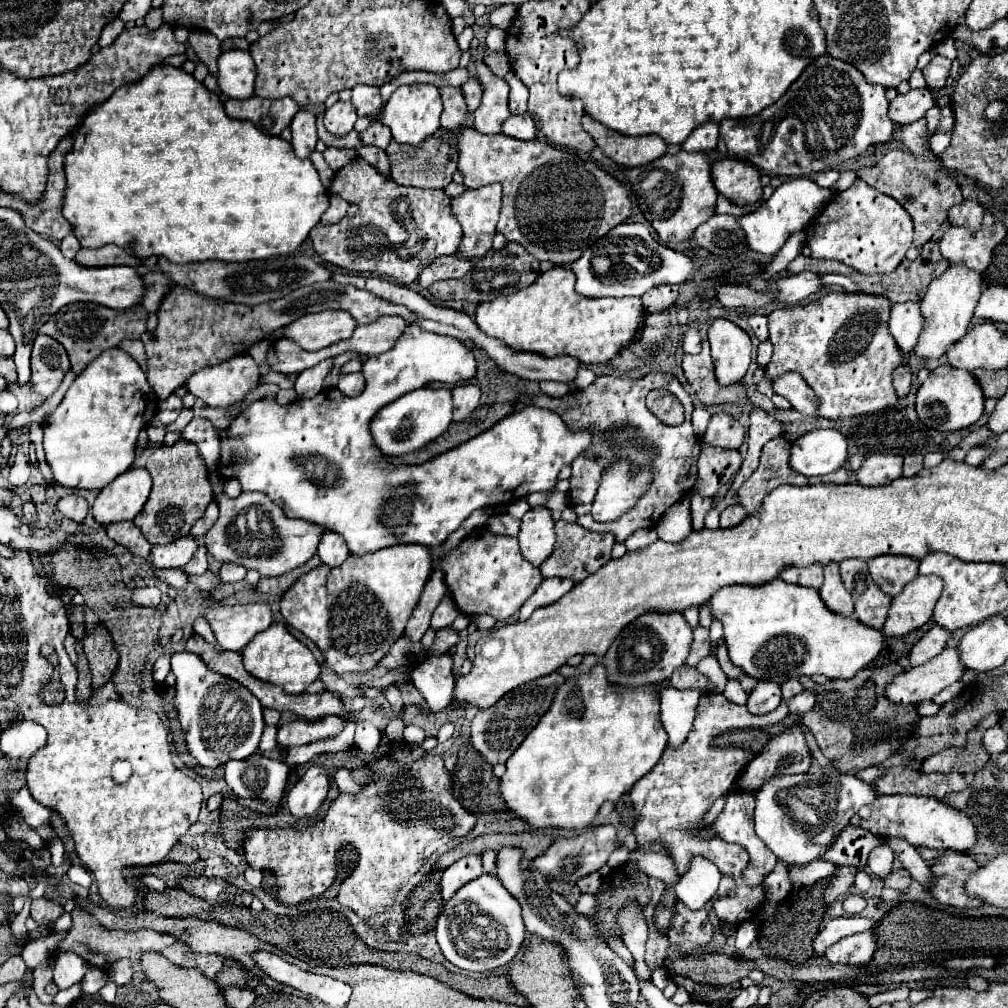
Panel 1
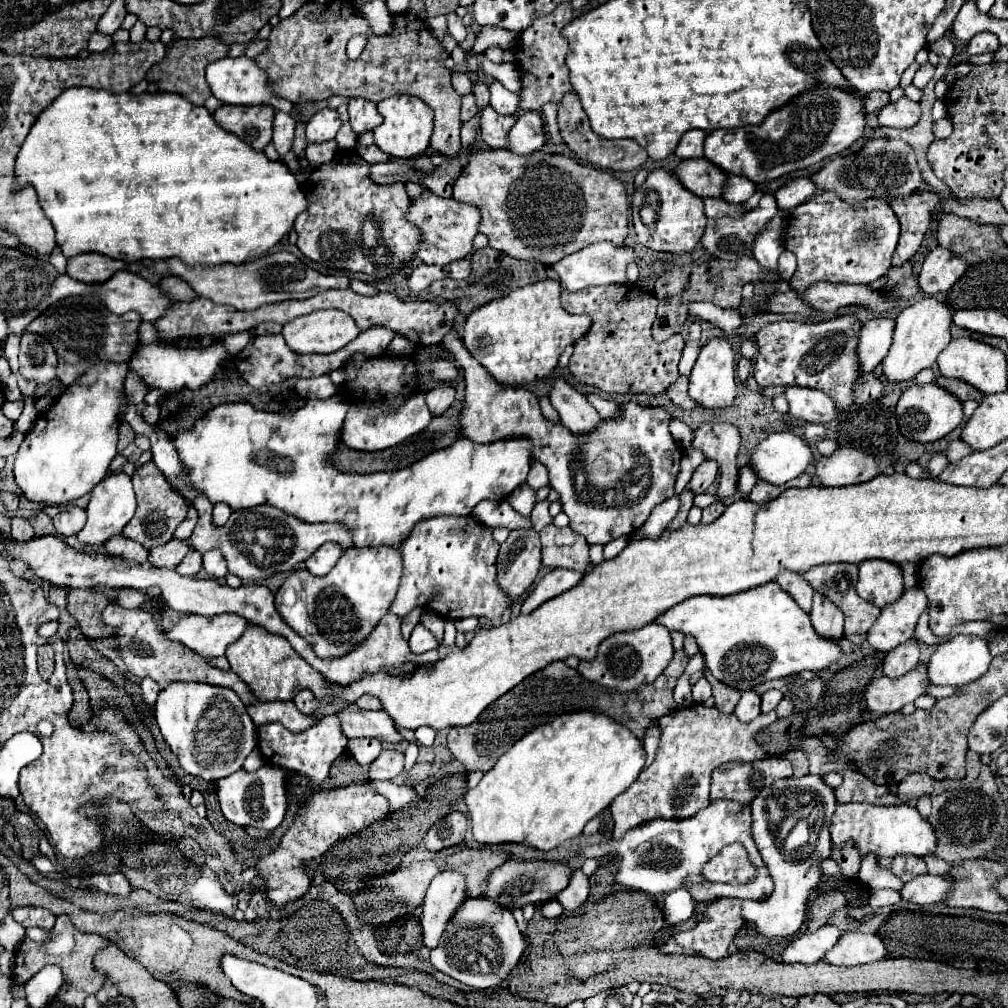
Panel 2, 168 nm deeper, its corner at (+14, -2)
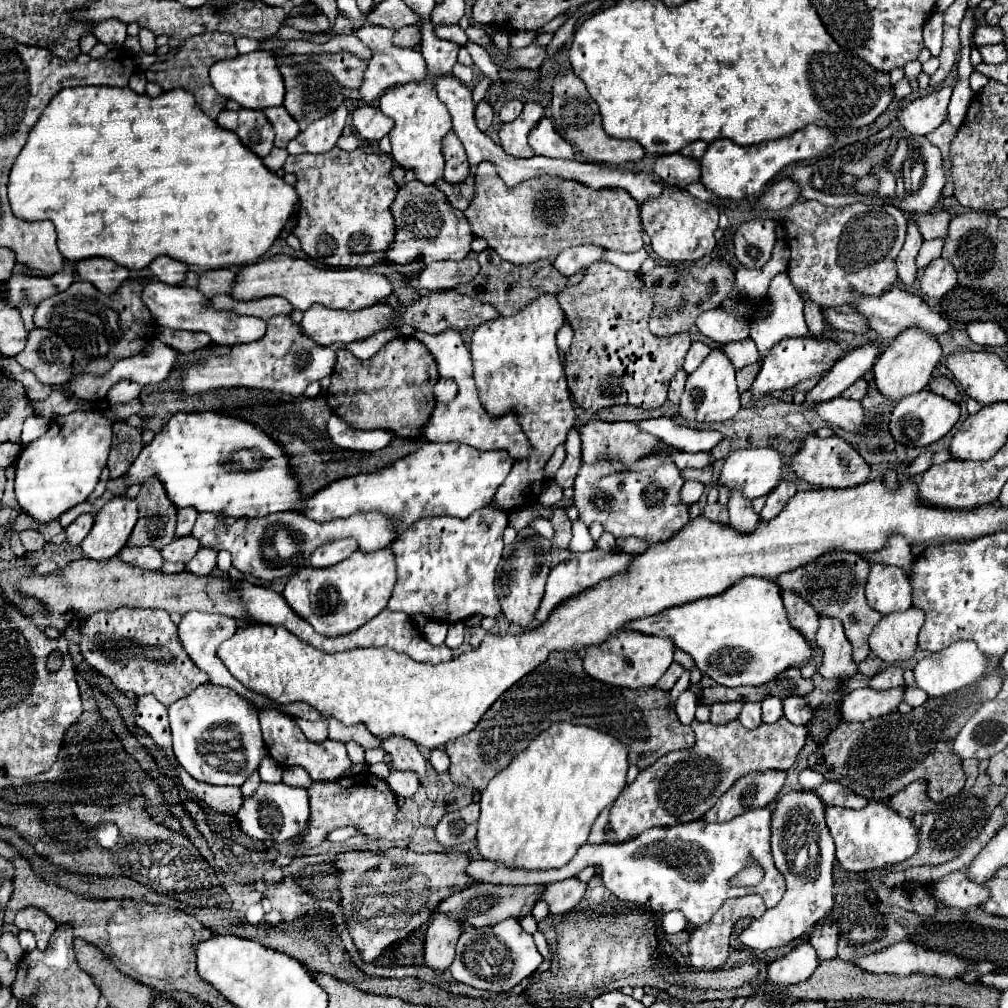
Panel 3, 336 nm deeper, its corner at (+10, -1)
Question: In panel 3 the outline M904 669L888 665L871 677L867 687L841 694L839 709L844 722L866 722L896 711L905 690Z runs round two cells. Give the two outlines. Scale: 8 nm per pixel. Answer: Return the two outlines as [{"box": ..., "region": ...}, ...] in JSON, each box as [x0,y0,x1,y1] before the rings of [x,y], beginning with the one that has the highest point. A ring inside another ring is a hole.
[{"box":[867,665,905,691],"region":[[[888,665],[881,669],[875,676],[871,677],[867,687],[875,691],[890,690],[890,688],[905,687],[903,678],[904,669],[900,665]]]},{"box":[839,687,905,722],"region":[[[869,687],[841,694],[839,709],[844,722],[866,722],[896,711],[902,702],[905,687],[875,691]]]}]

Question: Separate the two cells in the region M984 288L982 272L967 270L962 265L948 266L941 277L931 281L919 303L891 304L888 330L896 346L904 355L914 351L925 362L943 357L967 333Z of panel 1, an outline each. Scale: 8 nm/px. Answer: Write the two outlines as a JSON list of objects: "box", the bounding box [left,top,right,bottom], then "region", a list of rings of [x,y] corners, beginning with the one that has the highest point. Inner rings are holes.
[{"box":[913,265,985,361],"region":[[[962,265],[948,266],[945,273],[931,281],[925,296],[920,299],[920,314],[923,317],[923,329],[919,333],[913,351],[919,359],[929,361],[946,355],[954,343],[963,339],[968,331],[974,309],[985,288],[982,272],[967,270]]]},{"box":[888,302,923,355],"region":[[[918,302],[891,304],[888,330],[904,355],[908,355],[915,348],[921,329],[923,317]]]}]

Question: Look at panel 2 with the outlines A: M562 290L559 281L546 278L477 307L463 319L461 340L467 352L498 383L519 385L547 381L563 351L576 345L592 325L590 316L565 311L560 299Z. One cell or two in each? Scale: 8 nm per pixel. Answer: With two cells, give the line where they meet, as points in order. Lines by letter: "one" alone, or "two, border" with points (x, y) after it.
A: one

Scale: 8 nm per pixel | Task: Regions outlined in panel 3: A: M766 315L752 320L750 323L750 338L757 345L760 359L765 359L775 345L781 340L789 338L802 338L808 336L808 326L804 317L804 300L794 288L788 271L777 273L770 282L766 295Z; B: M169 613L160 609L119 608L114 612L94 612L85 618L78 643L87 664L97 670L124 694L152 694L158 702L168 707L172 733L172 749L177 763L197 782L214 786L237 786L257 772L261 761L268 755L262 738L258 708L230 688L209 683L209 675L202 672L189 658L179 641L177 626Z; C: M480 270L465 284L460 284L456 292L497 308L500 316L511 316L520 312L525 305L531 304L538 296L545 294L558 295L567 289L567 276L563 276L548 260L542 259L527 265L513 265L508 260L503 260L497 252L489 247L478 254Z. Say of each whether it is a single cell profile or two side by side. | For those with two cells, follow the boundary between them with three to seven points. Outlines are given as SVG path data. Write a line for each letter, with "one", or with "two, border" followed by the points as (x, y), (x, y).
A: one
B: two, border (208, 683), (195, 687), (168, 707)
C: one

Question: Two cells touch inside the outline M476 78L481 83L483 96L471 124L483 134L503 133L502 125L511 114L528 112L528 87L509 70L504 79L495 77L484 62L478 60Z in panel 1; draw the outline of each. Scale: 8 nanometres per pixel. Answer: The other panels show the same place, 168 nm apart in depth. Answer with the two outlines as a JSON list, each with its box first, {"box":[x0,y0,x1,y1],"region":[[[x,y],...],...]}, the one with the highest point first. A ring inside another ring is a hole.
[{"box":[471,60,511,135],"region":[[[478,60],[476,78],[481,83],[483,96],[471,124],[483,134],[498,135],[503,133],[502,125],[511,116],[508,107],[509,87],[500,77],[495,77],[484,62]]]},{"box":[504,70,528,114],"region":[[[509,70],[505,75],[504,82],[509,87],[508,107],[512,114],[522,114],[528,112],[528,87],[524,86],[520,79],[516,78],[514,71]]]}]

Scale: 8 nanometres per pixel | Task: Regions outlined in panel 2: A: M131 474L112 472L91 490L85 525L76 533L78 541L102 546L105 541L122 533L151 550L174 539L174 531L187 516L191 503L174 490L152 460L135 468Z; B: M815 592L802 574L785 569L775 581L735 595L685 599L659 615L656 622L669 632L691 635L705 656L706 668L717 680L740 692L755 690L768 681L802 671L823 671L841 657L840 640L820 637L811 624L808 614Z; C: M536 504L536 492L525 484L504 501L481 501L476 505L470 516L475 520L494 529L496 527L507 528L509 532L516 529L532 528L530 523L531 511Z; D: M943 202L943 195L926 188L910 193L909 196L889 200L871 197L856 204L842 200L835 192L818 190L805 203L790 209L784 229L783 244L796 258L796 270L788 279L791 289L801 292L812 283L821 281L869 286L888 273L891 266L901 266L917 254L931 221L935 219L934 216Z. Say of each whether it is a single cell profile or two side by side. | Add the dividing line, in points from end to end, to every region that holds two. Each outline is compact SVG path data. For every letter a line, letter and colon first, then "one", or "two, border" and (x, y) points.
A: two, border (130, 476), (135, 495), (135, 510), (122, 528), (122, 532)
B: two, border (774, 581), (792, 597), (807, 614)
C: two, border (507, 500), (515, 510), (528, 517)
D: two, border (888, 200), (888, 205), (899, 223), (898, 241), (891, 255), (892, 265)

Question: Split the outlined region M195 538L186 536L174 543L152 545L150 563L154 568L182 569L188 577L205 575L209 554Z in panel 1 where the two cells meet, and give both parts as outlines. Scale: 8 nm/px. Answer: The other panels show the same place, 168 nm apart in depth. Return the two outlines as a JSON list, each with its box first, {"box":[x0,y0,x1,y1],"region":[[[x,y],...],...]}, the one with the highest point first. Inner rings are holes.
[{"box":[150,536,200,568],"region":[[[186,536],[174,543],[152,545],[150,563],[154,568],[185,568],[200,547],[195,538]]]},{"box":[182,547,209,577],"region":[[[198,547],[191,561],[189,561],[182,570],[188,577],[205,575],[209,567],[208,556],[209,554],[206,547]]]}]

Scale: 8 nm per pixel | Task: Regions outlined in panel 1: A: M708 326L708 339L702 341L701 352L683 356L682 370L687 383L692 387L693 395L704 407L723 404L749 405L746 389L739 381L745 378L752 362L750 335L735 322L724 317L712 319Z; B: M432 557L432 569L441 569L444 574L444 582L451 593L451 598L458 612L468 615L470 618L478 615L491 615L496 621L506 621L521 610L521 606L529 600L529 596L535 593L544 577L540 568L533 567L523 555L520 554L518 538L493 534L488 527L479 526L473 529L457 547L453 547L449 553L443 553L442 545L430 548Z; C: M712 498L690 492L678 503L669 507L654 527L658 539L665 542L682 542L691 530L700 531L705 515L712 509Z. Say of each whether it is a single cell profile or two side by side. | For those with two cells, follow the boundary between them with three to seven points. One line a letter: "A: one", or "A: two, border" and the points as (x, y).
A: two, border (708, 339), (715, 379), (721, 385), (739, 383)
B: one
C: two, border (690, 494), (689, 507), (692, 529)

